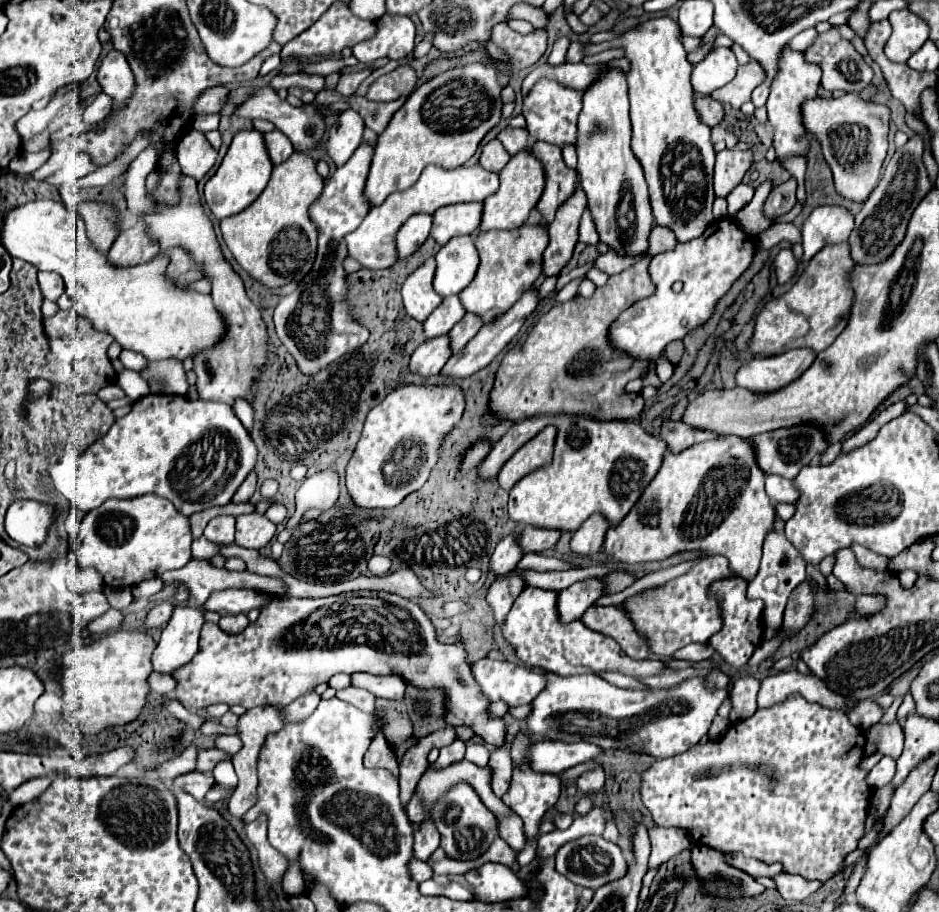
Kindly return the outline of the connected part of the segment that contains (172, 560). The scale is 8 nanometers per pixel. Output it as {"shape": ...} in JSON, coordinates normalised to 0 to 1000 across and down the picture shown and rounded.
{"shape":[[[167,543],[114,547],[86,571],[82,617],[84,622],[101,622],[114,641],[146,641],[180,624],[193,624],[203,611],[203,593],[201,569],[178,547]]]}

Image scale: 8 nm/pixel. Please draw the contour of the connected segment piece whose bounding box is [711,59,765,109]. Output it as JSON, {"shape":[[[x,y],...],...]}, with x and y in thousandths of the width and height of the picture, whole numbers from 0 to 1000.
{"shape":[[[800,65],[798,69],[787,71],[783,87],[776,89],[772,95],[759,100],[757,106],[770,115],[778,115],[781,120],[787,120],[791,113],[800,109],[802,98],[813,89],[815,89],[815,76]]]}

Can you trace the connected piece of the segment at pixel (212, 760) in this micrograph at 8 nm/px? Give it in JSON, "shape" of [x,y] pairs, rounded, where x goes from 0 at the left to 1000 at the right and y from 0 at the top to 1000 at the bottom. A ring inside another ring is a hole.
{"shape":[[[214,821],[214,823],[210,826],[210,845],[214,845],[214,848],[227,845],[229,837],[231,837],[233,832],[237,832],[237,830],[240,830],[240,826],[233,823],[233,821]]]}

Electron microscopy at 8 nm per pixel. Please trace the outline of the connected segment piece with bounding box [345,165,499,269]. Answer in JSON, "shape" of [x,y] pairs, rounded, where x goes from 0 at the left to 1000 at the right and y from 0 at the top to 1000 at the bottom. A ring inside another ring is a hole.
{"shape":[[[457,181],[448,190],[446,198],[429,209],[414,214],[406,225],[395,227],[384,247],[367,258],[372,282],[380,284],[391,295],[410,295],[423,286],[421,280],[421,255],[431,245],[431,240],[440,234],[461,234],[468,227],[482,225],[482,223],[499,223],[499,220],[514,220],[531,205],[531,192],[519,188],[510,181],[504,183],[487,183],[487,185],[470,185],[468,181]]]}

